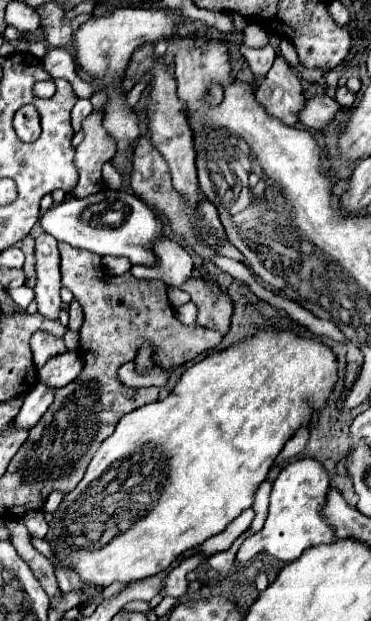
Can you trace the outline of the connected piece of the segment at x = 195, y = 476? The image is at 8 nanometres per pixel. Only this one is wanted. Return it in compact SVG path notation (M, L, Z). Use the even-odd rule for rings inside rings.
M260 328L260 330L256 330L254 336L244 338L240 342L228 346L226 350L208 354L204 360L192 364L180 376L174 390L164 400L136 408L120 418L114 434L102 442L100 450L88 464L88 470L86 470L82 482L76 486L76 490L72 490L70 494L64 496L58 510L54 512L54 522L50 522L50 532L46 534L46 540L52 544L54 554L60 558L60 562L64 566L76 568L82 582L92 584L92 586L108 586L112 582L134 582L134 580L142 580L142 578L148 578L148 576L154 576L154 574L166 570L184 550L200 546L204 540L220 534L246 508L252 506L258 486L266 480L268 470L270 470L272 462L276 460L276 456L280 454L280 450L284 448L284 444L298 432L298 428L302 428L304 422L312 420L314 414L318 414L320 410L326 408L336 382L338 382L338 360L334 356L334 352L326 344L322 344L314 338L302 338L292 330Z

